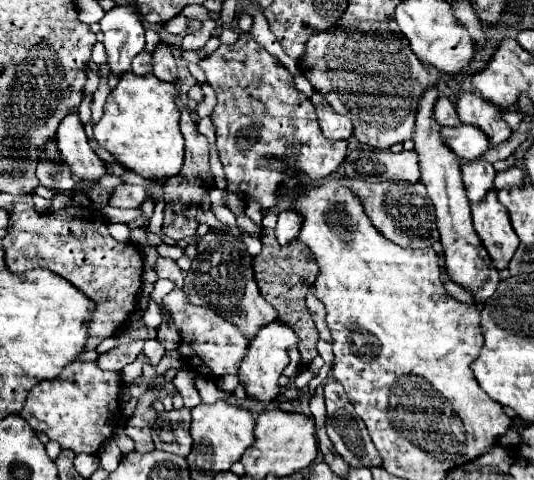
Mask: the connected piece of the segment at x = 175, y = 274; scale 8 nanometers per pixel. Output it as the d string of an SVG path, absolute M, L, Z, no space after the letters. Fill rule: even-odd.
M163 256L157 258L157 262L155 262L155 270L157 270L159 276L167 276L169 280L173 280L177 288L183 286L183 280L185 280L185 276L187 276L187 272L181 270L181 268L177 266L175 260L171 260L171 258L163 258Z

